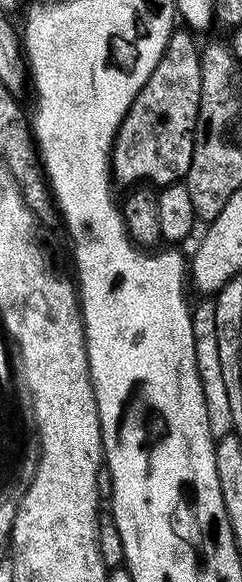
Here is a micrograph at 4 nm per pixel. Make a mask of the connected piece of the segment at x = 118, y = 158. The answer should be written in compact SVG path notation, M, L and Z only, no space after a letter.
M174 30L154 74L146 78L130 110L120 123L116 143L112 145L112 175L124 186L147 182L163 186L183 181L194 154L194 134L198 122L198 102L202 98L201 45L191 31Z

